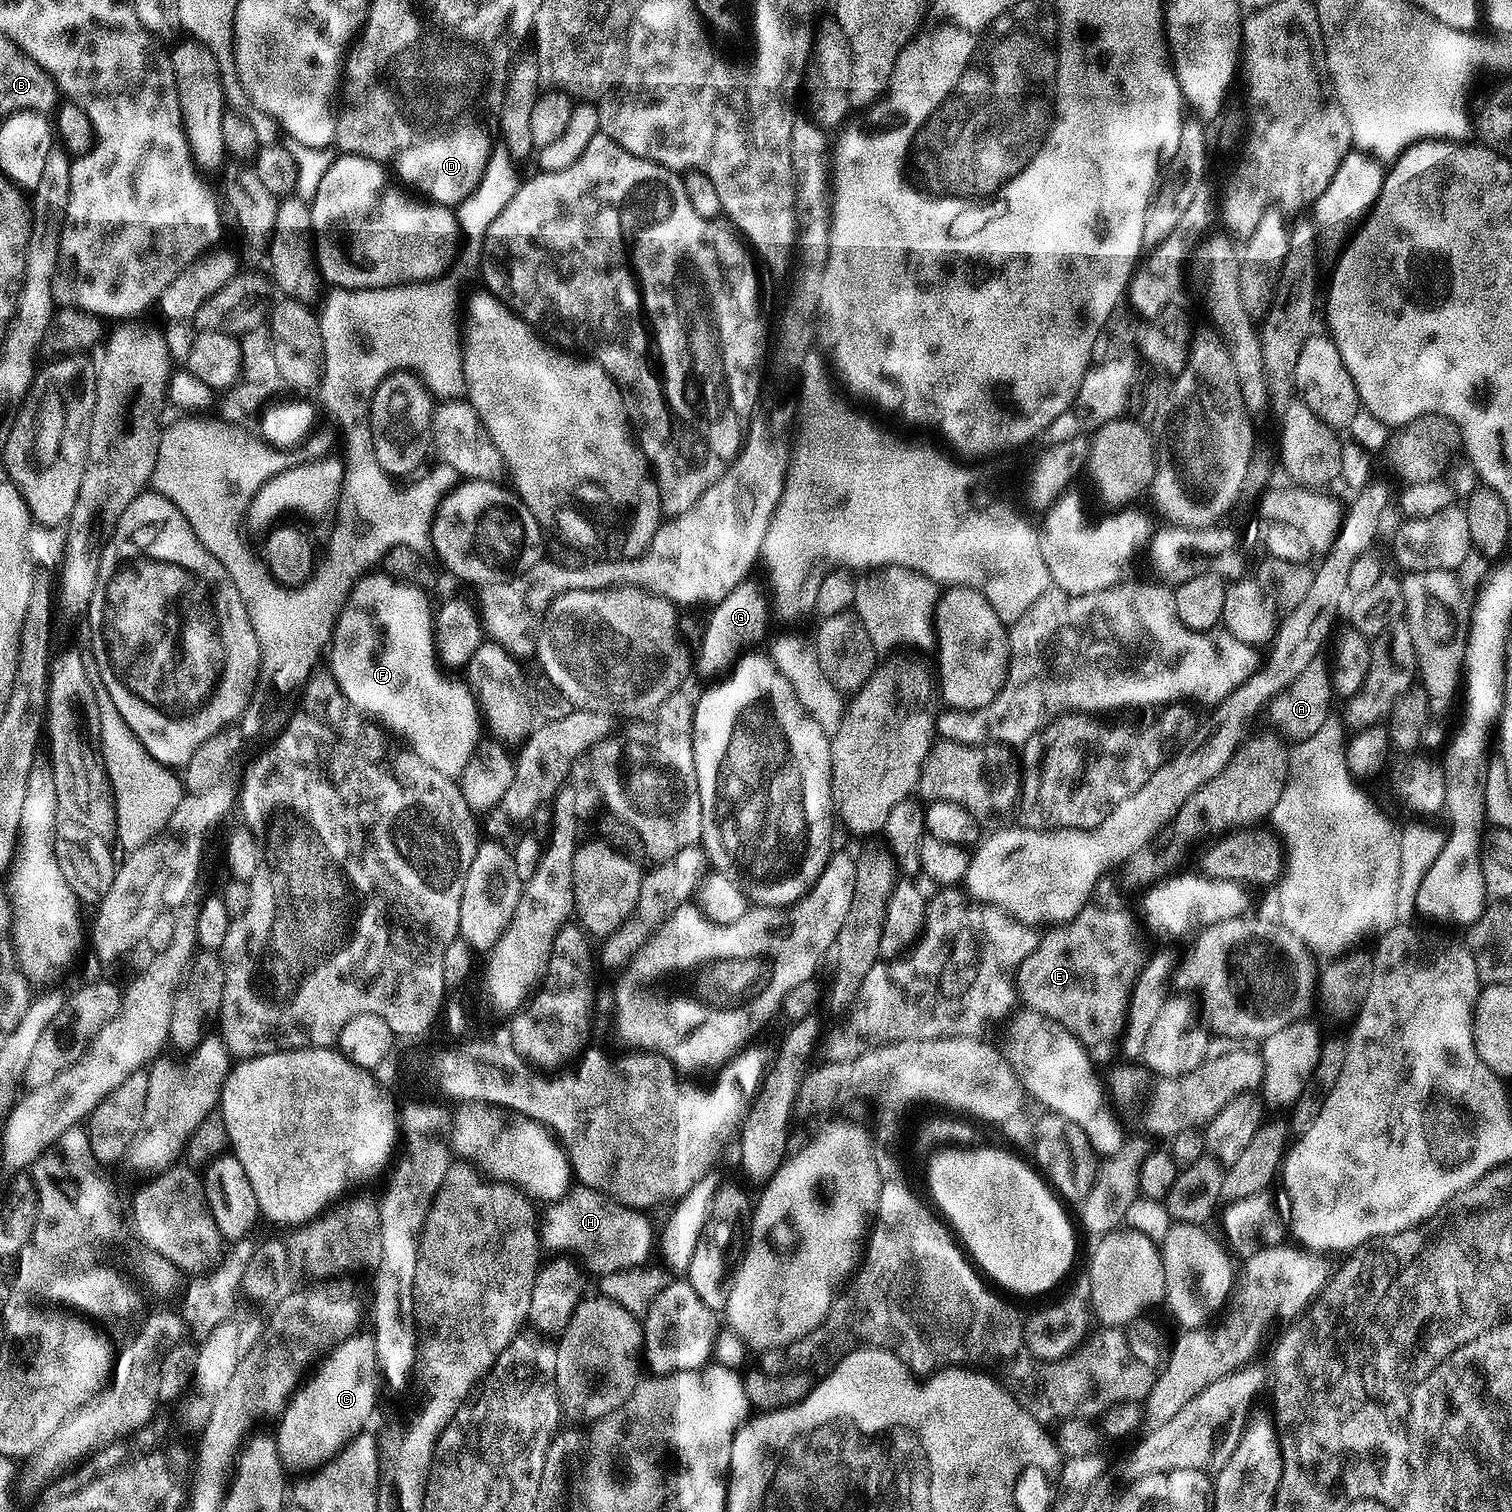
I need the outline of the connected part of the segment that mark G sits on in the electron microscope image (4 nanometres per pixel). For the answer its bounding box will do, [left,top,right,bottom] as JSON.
[696,580,770,676]

